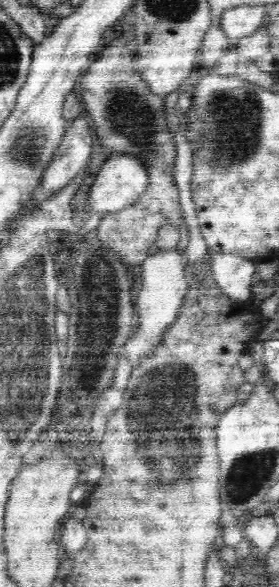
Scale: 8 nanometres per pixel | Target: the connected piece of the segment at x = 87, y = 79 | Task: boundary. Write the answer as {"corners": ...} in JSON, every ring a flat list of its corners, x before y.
{"corners":[[111,43,102,46,101,50,93,56,91,65,86,68,81,81,77,84,77,92,83,103,86,113,93,130,93,134,99,138,99,145,108,153,126,153,131,157,136,157,144,166,149,177,146,190,131,205,115,213,104,214,100,219,97,229,97,237,102,243,113,250,117,255,128,263,141,263,155,249,157,233,161,225,170,222,170,225,181,227,183,223,183,210,179,197,179,188,174,178,175,160,177,159,177,145,175,135,169,128,167,113,165,113,165,96,159,96,149,88,139,72,133,69,133,52,127,49,125,43]]}

